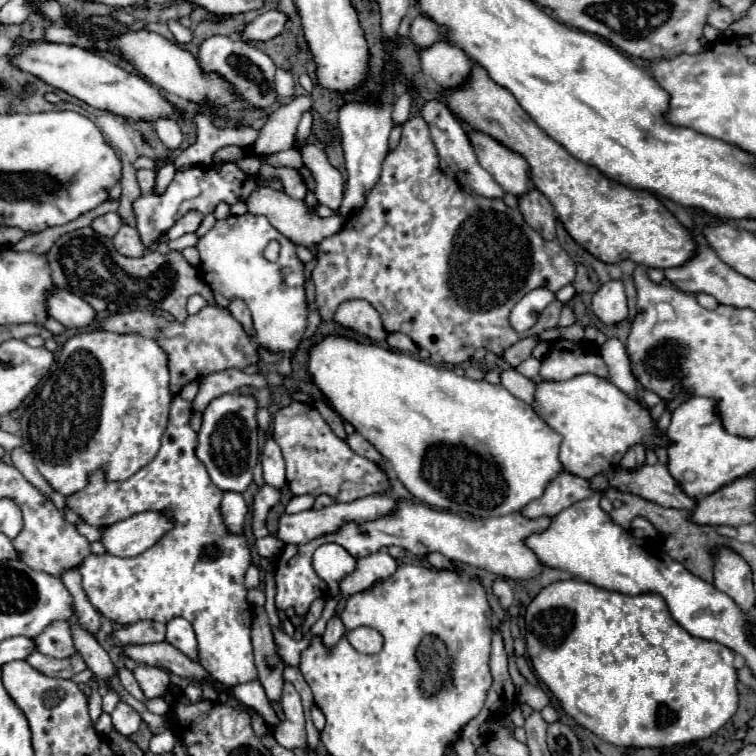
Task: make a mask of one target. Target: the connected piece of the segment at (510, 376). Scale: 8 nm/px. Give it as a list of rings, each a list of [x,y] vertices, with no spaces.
[[[506,369],[504,373],[500,373],[500,383],[518,399],[532,403],[534,397],[534,383],[532,379],[526,379],[524,375],[520,375],[516,369]]]

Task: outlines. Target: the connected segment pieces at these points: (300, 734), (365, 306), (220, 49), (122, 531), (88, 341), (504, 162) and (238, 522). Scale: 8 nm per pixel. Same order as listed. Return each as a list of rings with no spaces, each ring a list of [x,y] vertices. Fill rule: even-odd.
[[[284,683],[284,691],[282,691],[282,709],[286,715],[286,721],[282,721],[276,729],[274,729],[274,737],[276,741],[286,747],[286,749],[304,749],[308,751],[308,743],[306,743],[306,719],[304,719],[304,709],[300,703],[300,697],[296,693],[296,689],[290,683]]]
[[[352,299],[352,301],[340,303],[340,307],[336,309],[336,315],[334,315],[334,321],[344,327],[350,327],[350,329],[358,331],[360,335],[366,335],[374,341],[384,341],[388,335],[376,309],[368,301],[362,301],[362,299]]]
[[[222,35],[210,37],[200,45],[198,63],[204,73],[216,73],[222,79],[226,79],[234,87],[234,93],[242,97],[242,101],[248,103],[252,109],[266,109],[276,101],[276,91],[274,91],[276,65],[264,51],[256,49],[246,41],[232,41]]]
[[[158,511],[136,513],[120,523],[102,529],[102,543],[110,555],[134,557],[150,549],[164,533],[174,527],[174,521]]]
[[[78,333],[64,343],[56,367],[18,419],[22,449],[32,453],[40,475],[64,497],[84,489],[94,471],[102,471],[106,481],[126,481],[156,457],[170,403],[168,355],[156,339],[140,333]]]
[[[472,131],[470,141],[476,149],[480,165],[502,185],[506,193],[522,197],[532,189],[530,167],[520,153],[508,149],[494,137],[480,131]]]
[[[226,491],[224,499],[222,499],[220,513],[222,513],[222,519],[224,519],[224,525],[226,525],[228,533],[240,535],[242,527],[244,527],[246,513],[248,513],[242,495],[236,493],[236,491]]]

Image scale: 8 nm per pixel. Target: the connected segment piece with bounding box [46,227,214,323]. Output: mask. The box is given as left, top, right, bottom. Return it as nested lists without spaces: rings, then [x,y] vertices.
[[[82,227],[70,233],[64,233],[58,237],[54,247],[46,253],[48,265],[50,265],[50,275],[54,285],[60,289],[66,289],[70,293],[76,293],[84,301],[88,301],[98,313],[108,311],[108,313],[120,313],[120,311],[136,311],[136,309],[164,309],[176,317],[178,323],[184,323],[188,319],[186,313],[186,299],[194,293],[200,293],[208,299],[208,303],[214,303],[212,291],[206,283],[202,283],[198,269],[190,267],[188,261],[182,257],[182,253],[170,251],[168,255],[160,255],[158,251],[148,251],[144,257],[124,257],[116,251],[112,245],[112,239],[100,237],[92,227]]]

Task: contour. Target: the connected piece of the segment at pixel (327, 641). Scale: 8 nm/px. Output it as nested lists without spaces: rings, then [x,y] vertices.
[[[334,615],[334,617],[328,621],[328,625],[326,625],[326,631],[324,631],[324,635],[322,635],[322,641],[324,641],[324,645],[332,647],[344,633],[346,633],[346,629],[344,629],[344,625],[342,625],[342,621],[340,621],[340,615]]]

